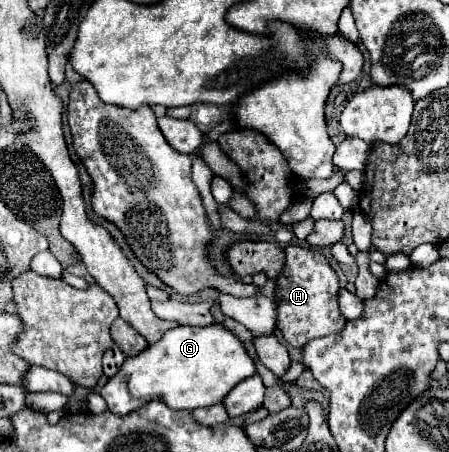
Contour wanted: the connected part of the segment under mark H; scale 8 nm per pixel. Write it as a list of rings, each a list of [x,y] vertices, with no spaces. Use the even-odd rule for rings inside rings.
[[[287,246],[285,248],[287,262],[283,272],[277,276],[277,328],[281,330],[283,338],[295,346],[303,348],[309,340],[321,338],[333,332],[341,332],[343,324],[347,322],[339,310],[339,276],[331,268],[329,260],[313,250],[303,246]]]

